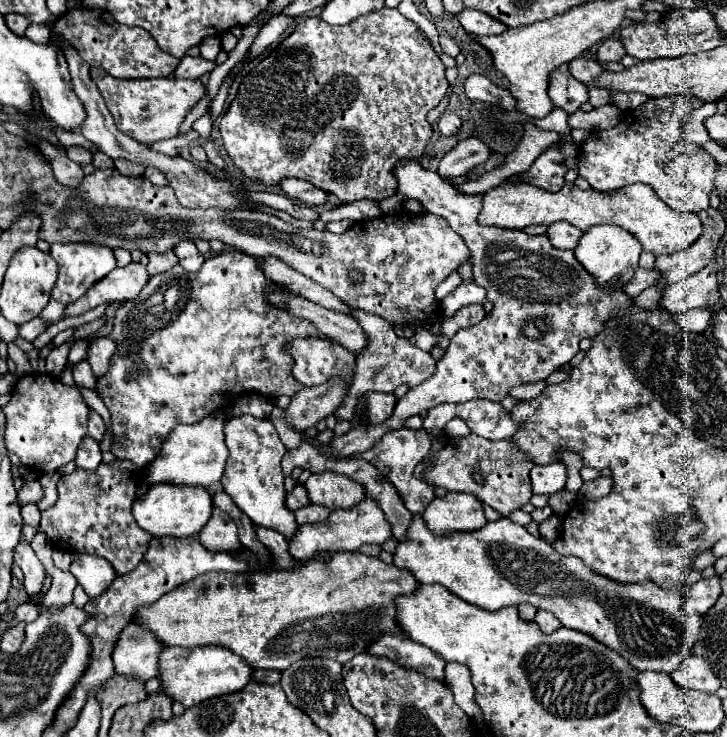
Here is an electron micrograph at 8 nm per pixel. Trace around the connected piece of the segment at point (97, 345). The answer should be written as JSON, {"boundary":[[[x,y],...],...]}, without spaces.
{"boundary":[[[106,336],[90,342],[86,362],[92,366],[96,376],[102,376],[108,372],[108,364],[110,364],[110,358],[114,352],[116,352],[116,344],[112,340],[108,340]]]}

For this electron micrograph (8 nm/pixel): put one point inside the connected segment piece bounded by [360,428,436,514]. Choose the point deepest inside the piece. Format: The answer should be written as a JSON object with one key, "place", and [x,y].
{"place":[399,451]}

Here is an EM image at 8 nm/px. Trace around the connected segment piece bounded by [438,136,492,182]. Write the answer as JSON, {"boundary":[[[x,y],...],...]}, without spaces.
{"boundary":[[[468,138],[468,140],[460,140],[452,150],[448,150],[444,154],[444,158],[440,160],[438,166],[438,174],[442,180],[452,182],[458,176],[464,176],[468,170],[472,170],[474,166],[484,164],[490,158],[492,150],[488,146],[486,140],[482,138]]]}

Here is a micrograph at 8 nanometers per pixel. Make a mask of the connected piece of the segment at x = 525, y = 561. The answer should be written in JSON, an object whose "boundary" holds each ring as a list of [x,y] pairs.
{"boundary":[[[414,516],[412,526],[408,528],[408,540],[400,542],[394,552],[394,566],[398,566],[400,570],[410,570],[422,584],[442,584],[458,598],[484,610],[494,612],[506,606],[532,604],[536,610],[552,612],[562,622],[562,626],[592,636],[606,648],[612,648],[614,652],[624,656],[640,672],[674,672],[692,654],[692,646],[698,642],[700,628],[704,624],[700,616],[690,618],[682,608],[684,592],[688,592],[690,588],[688,584],[664,590],[652,584],[652,580],[644,580],[644,584],[616,584],[616,580],[604,580],[604,576],[592,572],[592,568],[588,568],[584,560],[576,556],[560,556],[550,542],[532,536],[524,526],[514,524],[508,518],[488,522],[476,532],[434,536],[426,528],[422,516]]]}

